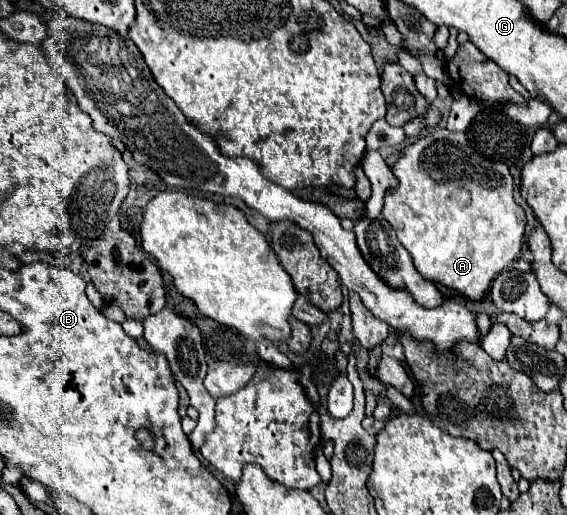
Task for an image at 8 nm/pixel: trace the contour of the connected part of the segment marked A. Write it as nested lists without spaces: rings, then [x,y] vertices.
[[[436,128],[416,144],[406,146],[392,172],[400,184],[386,192],[382,216],[396,230],[400,244],[410,252],[416,270],[430,282],[458,290],[470,300],[482,300],[492,280],[518,258],[524,242],[526,216],[514,200],[514,178],[508,166],[480,156],[470,148],[464,132]]]

